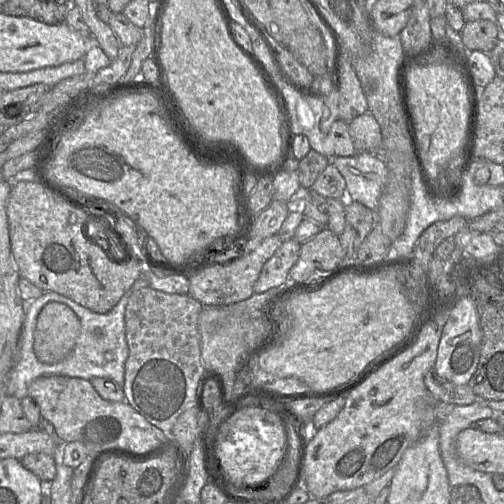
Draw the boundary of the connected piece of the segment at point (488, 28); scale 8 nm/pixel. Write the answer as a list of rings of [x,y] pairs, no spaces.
[[[490,20],[468,21],[460,32],[467,51],[490,53],[502,37],[497,23]]]

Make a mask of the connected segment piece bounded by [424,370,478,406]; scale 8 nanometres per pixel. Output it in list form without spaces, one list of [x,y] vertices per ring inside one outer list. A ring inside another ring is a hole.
[[[433,370],[425,374],[424,384],[428,394],[435,402],[464,406],[478,400],[470,384],[459,386],[447,382],[437,376]]]

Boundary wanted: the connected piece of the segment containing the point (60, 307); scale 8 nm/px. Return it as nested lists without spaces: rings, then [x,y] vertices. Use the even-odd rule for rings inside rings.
[[[49,302],[40,311],[34,331],[34,353],[45,364],[67,357],[80,336],[79,317],[66,304]]]

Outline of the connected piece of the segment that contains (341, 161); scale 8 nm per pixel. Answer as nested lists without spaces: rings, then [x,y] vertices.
[[[357,153],[354,156],[342,156],[342,157],[333,156],[327,158],[328,158],[328,164],[333,164],[345,179],[346,199],[348,201],[358,202],[360,204],[363,204],[367,208],[371,209],[376,214],[376,220],[377,220],[379,200],[382,195],[383,189],[388,181],[388,168],[382,157],[370,153]]]

